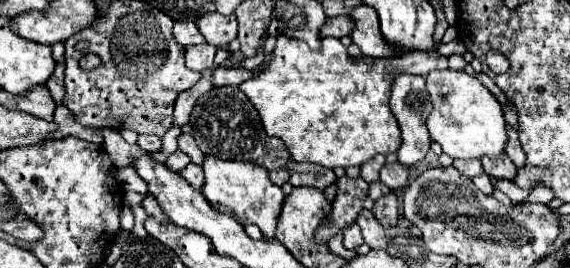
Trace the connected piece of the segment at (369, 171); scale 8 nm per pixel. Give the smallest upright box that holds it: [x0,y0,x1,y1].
[360,155,384,183]

